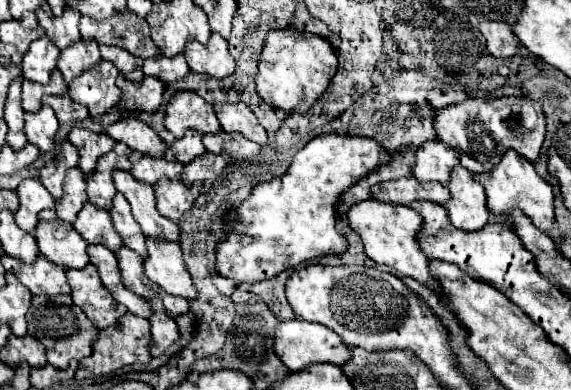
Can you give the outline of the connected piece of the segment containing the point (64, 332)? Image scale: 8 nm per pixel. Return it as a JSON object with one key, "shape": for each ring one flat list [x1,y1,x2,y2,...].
{"shape":[[69,294,33,296,27,314,27,332,45,346,47,362,55,368,67,368,71,360,87,358,91,354,93,340,99,334,99,330,89,322,89,318,77,306,73,306]]}

